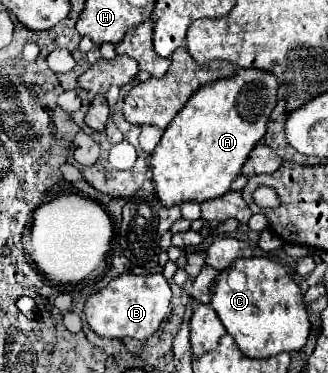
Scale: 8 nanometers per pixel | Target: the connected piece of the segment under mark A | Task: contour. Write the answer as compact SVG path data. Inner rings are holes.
M238 69L234 77L198 89L164 129L158 147L152 151L152 181L160 203L164 207L186 201L202 203L228 193L250 151L266 133L276 91L278 79L260 69Z

